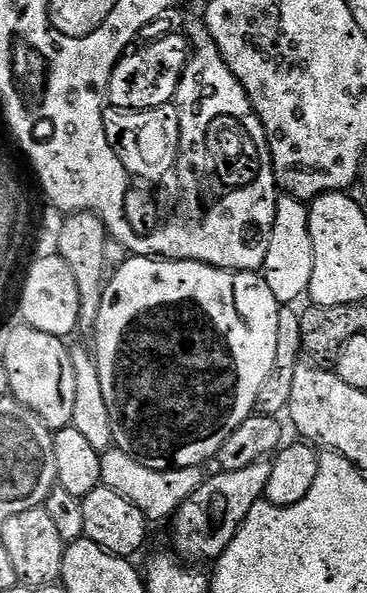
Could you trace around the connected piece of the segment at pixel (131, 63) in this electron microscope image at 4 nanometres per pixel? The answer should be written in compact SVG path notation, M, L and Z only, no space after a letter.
M172 33L154 42L152 47L158 53L146 57L128 53L116 63L108 86L107 102L111 108L113 106L122 111L158 111L175 100L178 81L191 56L190 40L185 34Z

